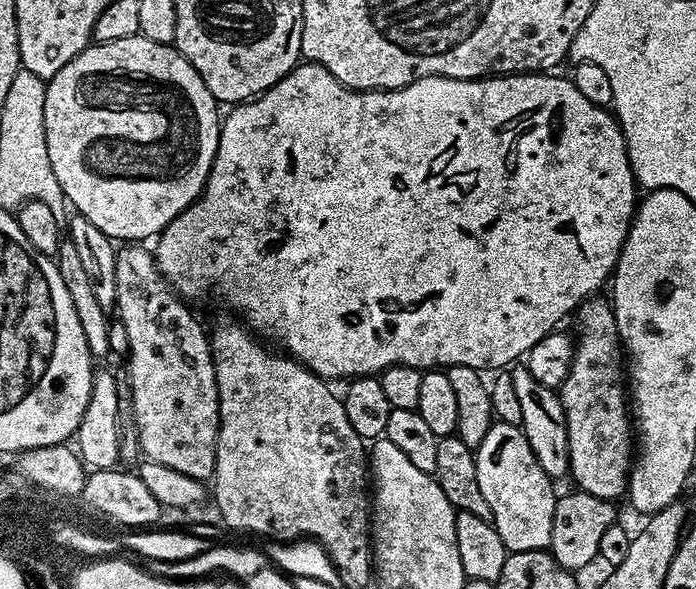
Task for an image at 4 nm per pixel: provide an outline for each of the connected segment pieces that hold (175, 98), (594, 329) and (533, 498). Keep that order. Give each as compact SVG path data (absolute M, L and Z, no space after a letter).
M141 35L118 38L118 42L89 44L82 54L78 54L78 58L66 62L58 74L46 81L46 150L50 150L50 166L54 166L54 178L58 178L58 186L62 186L65 201L71 207L73 204L79 215L89 219L113 242L148 242L151 236L152 239L159 237L166 225L174 222L178 214L199 200L200 193L204 191L220 141L222 112L219 110L218 102L210 90L206 90L206 82L202 82L198 70L194 70L194 66L190 66L186 57L176 51L172 44L150 42L150 38Z
M600 299L585 300L574 313L574 320L580 323L580 340L578 336L572 353L572 365L558 393L568 421L568 466L571 478L576 479L575 487L600 500L612 502L615 496L623 497L629 491L629 471L634 463L634 450L632 452L632 428L628 425L630 400L626 395L626 356L622 351L620 331L616 328L611 303L607 299Z
M493 422L490 430L486 430L486 438L482 438L482 442L474 451L478 470L478 490L482 490L482 498L486 498L486 502L490 506L491 523L502 538L504 547L508 549L509 553L539 552L547 549L558 496L557 493L552 493L554 480L539 465L538 458L531 449L530 442L527 441L521 426Z

